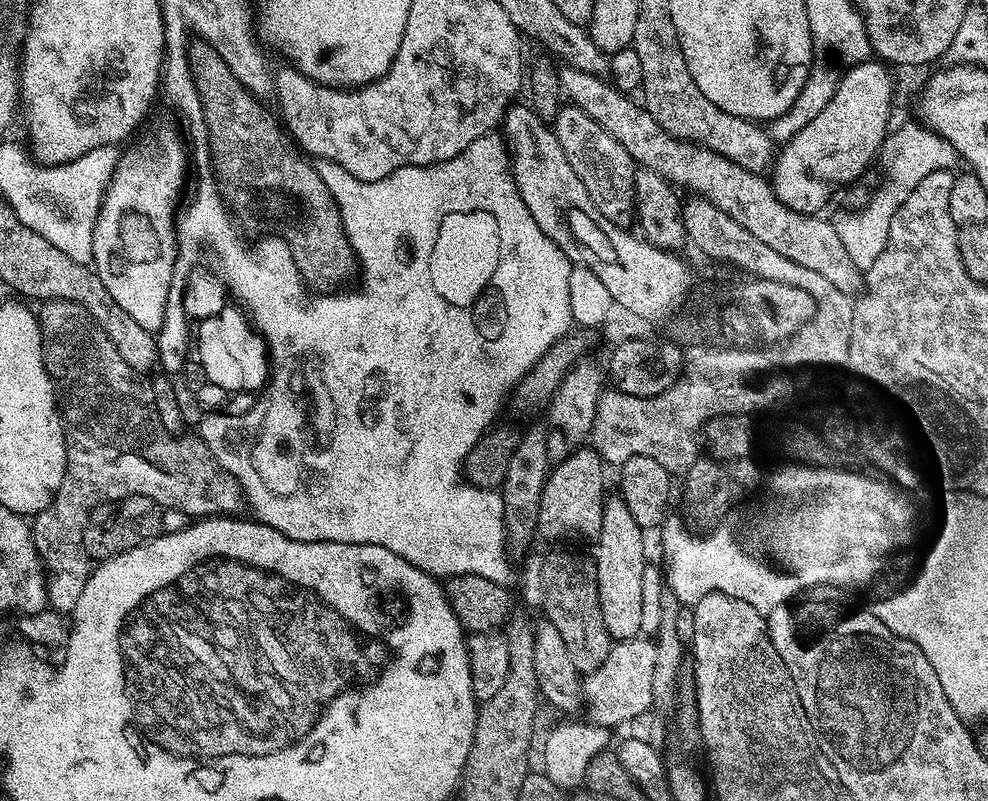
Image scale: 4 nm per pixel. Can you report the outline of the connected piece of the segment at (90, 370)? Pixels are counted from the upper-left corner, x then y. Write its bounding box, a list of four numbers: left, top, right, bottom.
[31,300,246,614]

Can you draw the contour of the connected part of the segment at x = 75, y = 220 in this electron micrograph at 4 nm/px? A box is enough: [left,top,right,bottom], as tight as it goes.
[46,144,121,264]

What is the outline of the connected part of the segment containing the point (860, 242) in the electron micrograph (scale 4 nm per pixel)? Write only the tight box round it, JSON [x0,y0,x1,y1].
[834,123,958,270]

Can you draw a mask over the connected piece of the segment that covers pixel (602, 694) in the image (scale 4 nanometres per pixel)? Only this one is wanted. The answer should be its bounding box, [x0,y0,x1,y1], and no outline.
[582,635,656,730]

